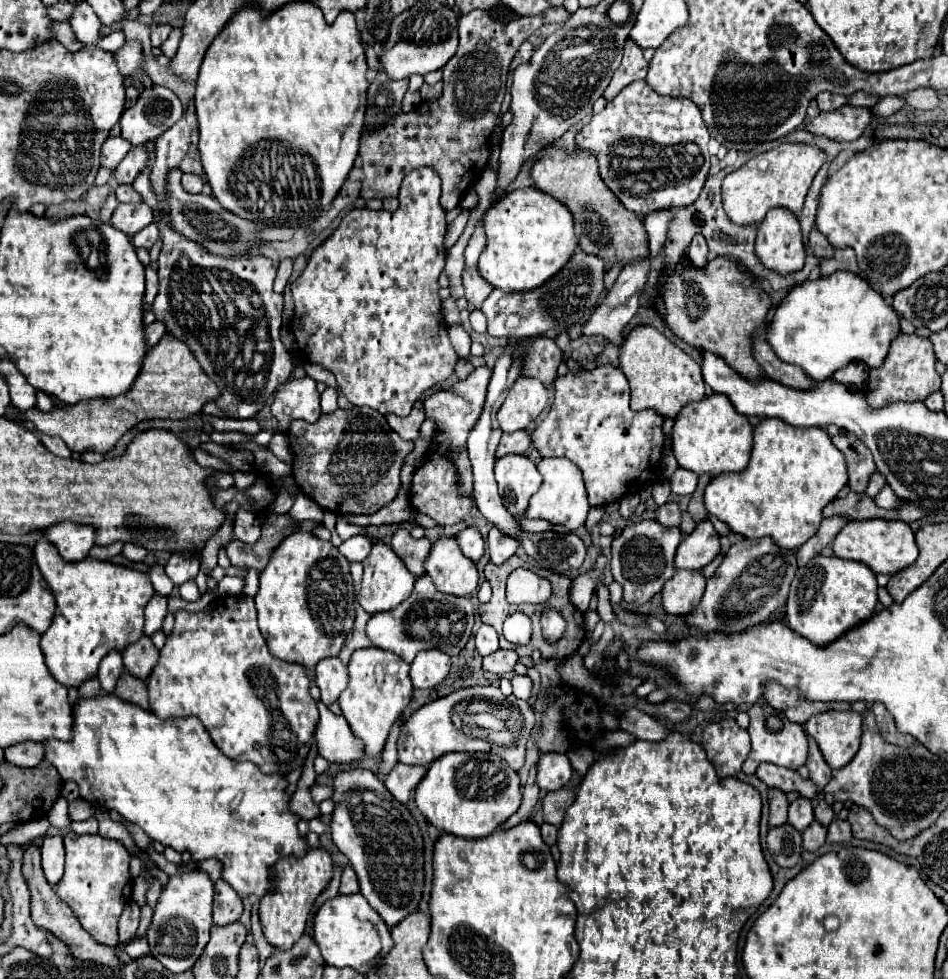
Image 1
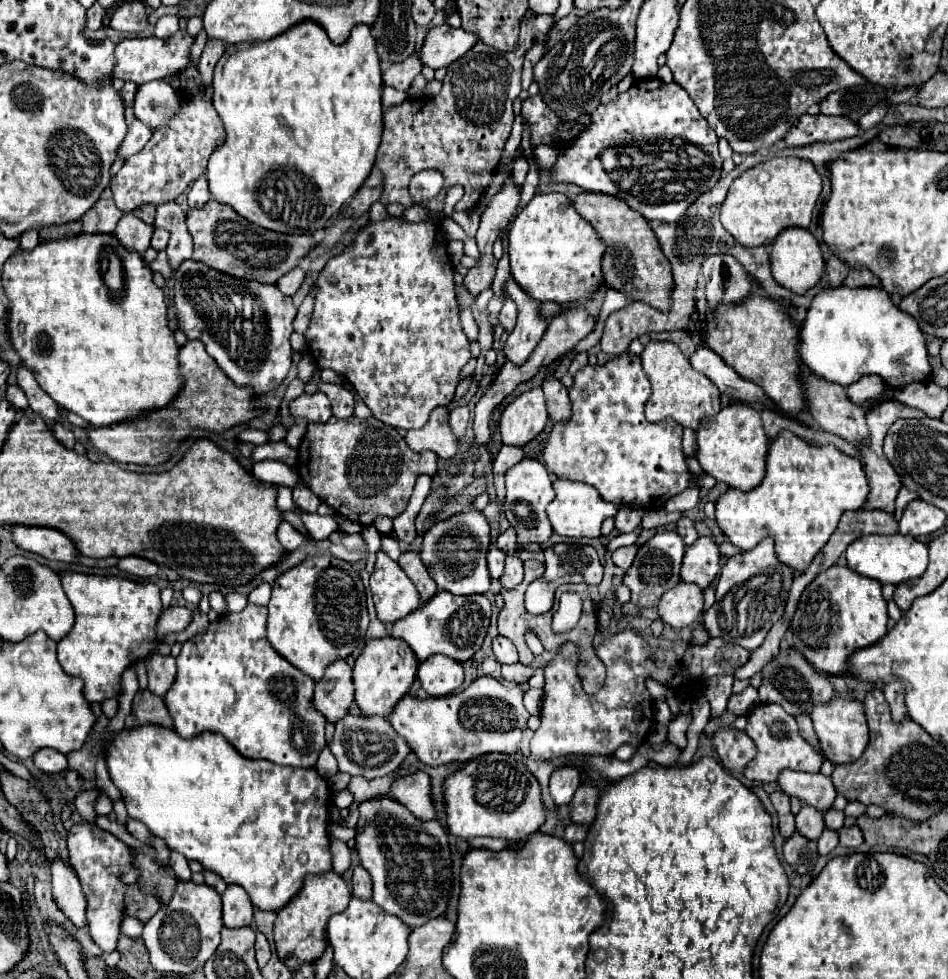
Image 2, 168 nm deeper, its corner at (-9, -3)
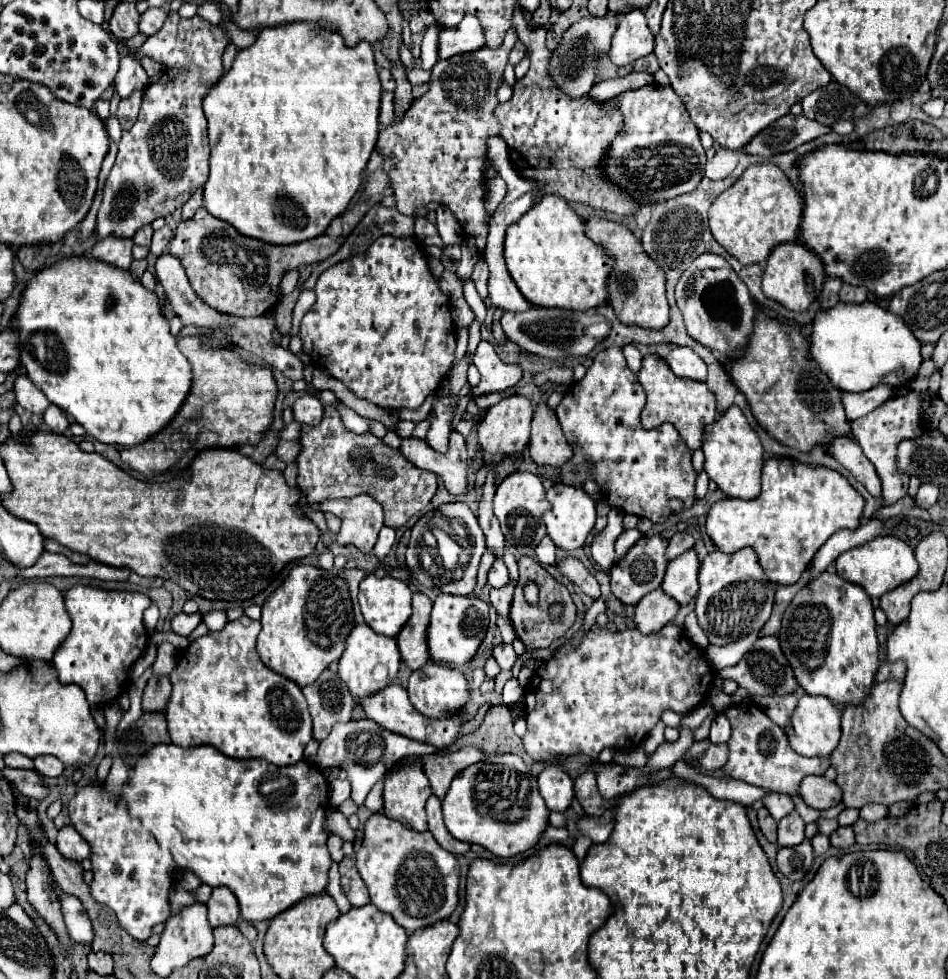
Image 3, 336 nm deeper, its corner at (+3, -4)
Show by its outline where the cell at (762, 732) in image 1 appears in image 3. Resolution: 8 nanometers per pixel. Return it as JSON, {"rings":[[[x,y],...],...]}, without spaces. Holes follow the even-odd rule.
{"rings":[[[751,701],[735,703],[725,711],[731,721],[733,735],[729,739],[729,759],[723,767],[723,773],[731,779],[745,781],[749,785],[765,787],[769,791],[795,795],[803,777],[823,775],[829,767],[829,757],[803,757],[795,753],[787,741],[785,731],[775,725],[759,705]]]}

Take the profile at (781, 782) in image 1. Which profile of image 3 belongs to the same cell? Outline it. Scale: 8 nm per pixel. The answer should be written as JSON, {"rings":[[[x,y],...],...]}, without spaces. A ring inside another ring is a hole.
{"rings":[[[815,775],[801,781],[799,795],[813,809],[829,809],[841,803],[841,789],[835,785],[835,781]]]}

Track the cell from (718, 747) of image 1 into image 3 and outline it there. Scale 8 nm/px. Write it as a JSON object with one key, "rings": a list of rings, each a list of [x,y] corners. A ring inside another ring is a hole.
{"rings":[[[711,745],[699,763],[709,771],[721,769],[727,763],[727,745]]]}

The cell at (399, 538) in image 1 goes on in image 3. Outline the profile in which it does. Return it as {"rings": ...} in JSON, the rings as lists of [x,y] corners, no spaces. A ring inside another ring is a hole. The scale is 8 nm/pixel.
{"rings":[[[413,593],[413,613],[407,625],[397,635],[401,659],[411,671],[423,667],[429,661],[429,653],[425,645],[425,629],[427,629],[431,605],[433,601],[425,593]]]}

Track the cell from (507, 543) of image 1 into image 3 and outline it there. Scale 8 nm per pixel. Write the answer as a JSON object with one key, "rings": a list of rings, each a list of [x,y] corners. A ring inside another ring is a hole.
{"rings":[[[509,581],[503,589],[491,589],[489,599],[491,599],[491,605],[497,609],[497,613],[507,617],[509,605],[511,605],[511,599],[513,599],[513,581]]]}

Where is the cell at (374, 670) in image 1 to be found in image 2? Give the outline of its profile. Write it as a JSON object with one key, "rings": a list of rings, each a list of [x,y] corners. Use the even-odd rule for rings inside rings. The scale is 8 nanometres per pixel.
{"rings":[[[393,636],[367,640],[353,666],[355,702],[365,716],[389,716],[393,706],[405,696],[417,674],[417,656],[407,642]]]}

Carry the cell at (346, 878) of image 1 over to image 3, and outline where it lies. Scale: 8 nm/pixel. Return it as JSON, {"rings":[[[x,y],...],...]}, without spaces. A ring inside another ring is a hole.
{"rings":[[[355,855],[343,857],[343,861],[339,863],[339,871],[341,871],[343,893],[347,895],[351,905],[355,905],[355,907],[367,905],[369,903],[369,893],[367,893],[367,887],[365,887],[363,879],[359,877],[359,871],[355,867]]]}

